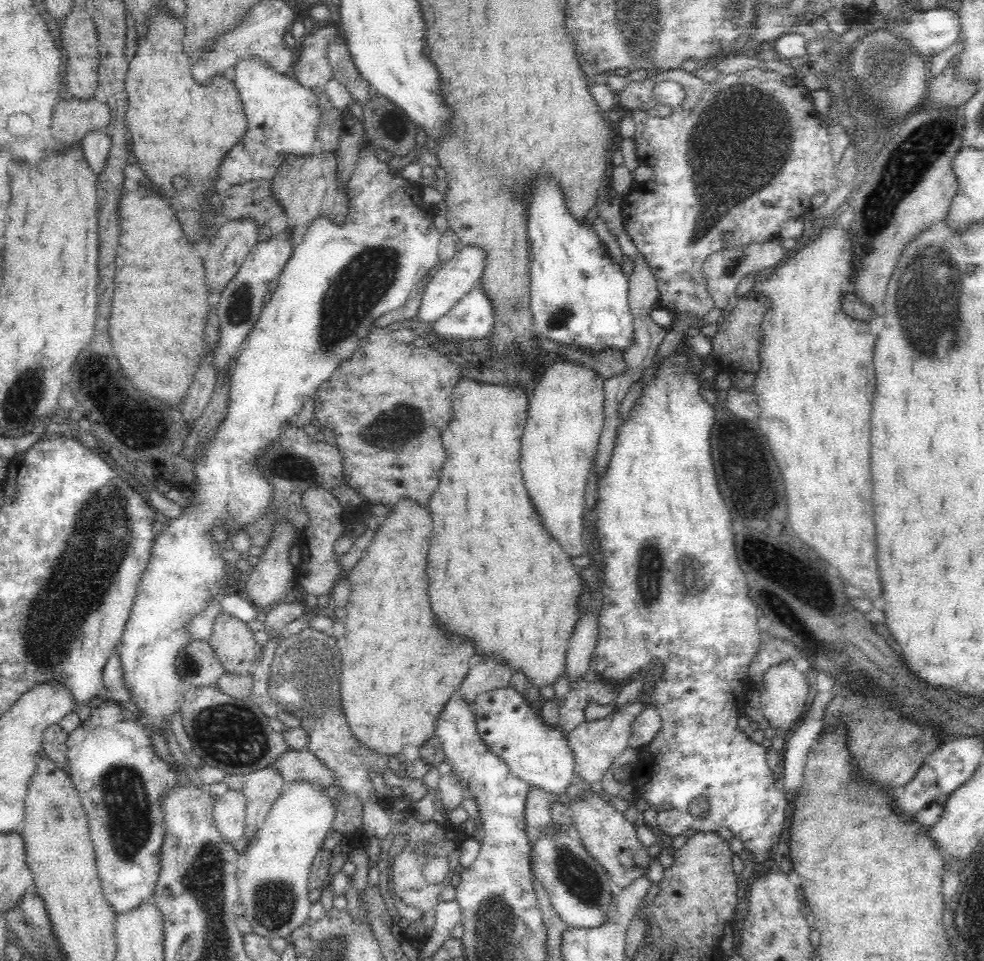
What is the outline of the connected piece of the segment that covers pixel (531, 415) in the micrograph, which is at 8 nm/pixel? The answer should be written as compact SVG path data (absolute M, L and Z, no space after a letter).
M561 356L552 366L544 370L536 380L536 388L529 399L527 421L521 438L521 471L522 480L542 525L548 529L552 537L558 541L564 552L571 556L585 554L584 499L586 484L590 470L594 468L599 438L602 434L604 416L604 384L605 378L596 371L576 361L567 361Z

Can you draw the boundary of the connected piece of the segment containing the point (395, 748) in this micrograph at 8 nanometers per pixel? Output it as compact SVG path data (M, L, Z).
M400 499L392 512L383 519L375 530L374 537L364 551L359 561L352 567L350 574L346 576L351 584L351 597L346 606L346 617L344 619L345 634L340 644L341 649L341 676L339 678L339 692L341 697L342 711L348 722L348 727L356 744L364 745L364 748L384 755L384 757L402 758L401 752L405 746L417 746L420 748L432 739L436 734L436 722L440 720L440 713L444 710L444 706L450 702L450 698L454 697L460 690L464 678L468 676L468 672L476 666L476 649L474 645L466 640L450 640L444 636L442 628L438 626L438 622L434 620L434 614L430 612L430 600L428 600L428 576L426 576L426 564L431 545L433 530L432 517L430 516L428 507L420 507L418 503L412 499Z

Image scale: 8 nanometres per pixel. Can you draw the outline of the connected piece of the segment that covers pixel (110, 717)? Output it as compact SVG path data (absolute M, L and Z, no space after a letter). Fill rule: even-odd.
M103 699L100 708L91 710L90 720L68 736L67 759L71 781L89 822L105 901L117 915L127 913L150 900L154 892L154 884L160 872L158 852L164 840L161 795L168 786L176 786L180 763L178 766L170 766L156 756L150 736L145 728L138 725L134 712L120 708L118 702L110 699Z

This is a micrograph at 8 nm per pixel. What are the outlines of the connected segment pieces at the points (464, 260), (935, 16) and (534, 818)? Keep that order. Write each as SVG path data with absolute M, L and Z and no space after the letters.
M464 246L460 252L450 261L440 263L429 275L424 285L424 293L421 299L420 309L415 319L422 323L433 324L438 318L444 317L453 306L470 292L478 287L480 274L484 270L485 253L476 246Z
M954 6L912 12L897 28L900 37L912 45L918 55L929 59L946 50L960 35L960 21Z
M529 785L529 794L526 798L524 821L526 821L526 836L530 852L533 851L533 844L540 838L540 830L552 822L550 816L551 806L548 794L542 788Z

